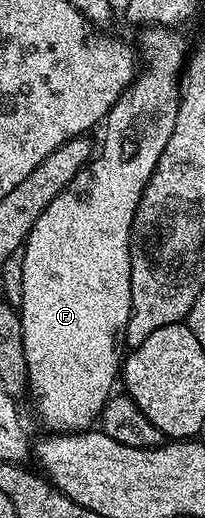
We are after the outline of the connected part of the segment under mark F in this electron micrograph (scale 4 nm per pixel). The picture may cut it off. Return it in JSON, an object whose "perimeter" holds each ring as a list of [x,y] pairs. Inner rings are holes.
{"perimeter":[[[146,26],[141,29],[142,32],[142,52],[144,57],[144,63],[141,65],[140,71],[135,75],[133,82],[129,88],[124,89],[121,98],[110,107],[110,113],[106,116],[104,121],[104,129],[106,128],[106,137],[102,140],[102,153],[95,155],[93,159],[87,163],[86,167],[81,168],[77,174],[72,178],[72,182],[68,182],[68,186],[60,194],[56,194],[56,198],[52,198],[52,202],[48,202],[48,206],[44,210],[44,214],[40,214],[40,218],[36,218],[36,222],[32,226],[32,230],[26,236],[26,242],[24,245],[24,294],[22,295],[22,302],[20,305],[20,315],[22,318],[22,337],[24,338],[24,358],[26,359],[26,378],[28,381],[29,391],[34,391],[34,408],[38,411],[38,416],[47,424],[47,429],[53,430],[58,434],[69,434],[77,432],[79,430],[86,430],[91,427],[90,424],[99,419],[102,415],[102,407],[106,405],[106,401],[110,399],[112,393],[115,391],[114,380],[116,384],[116,377],[120,372],[120,356],[118,360],[118,344],[120,348],[120,341],[123,339],[126,323],[130,317],[130,307],[132,306],[132,282],[130,281],[130,231],[132,230],[132,222],[134,221],[134,215],[136,214],[136,206],[140,202],[140,198],[144,194],[144,190],[148,186],[148,182],[152,178],[152,174],[156,170],[156,162],[160,162],[160,154],[164,154],[164,146],[168,146],[168,138],[172,138],[172,126],[176,126],[176,110],[178,109],[178,97],[180,95],[180,77],[184,72],[184,65],[188,60],[188,45],[186,46],[186,40],[181,36],[181,31],[175,30],[170,26]]]}

